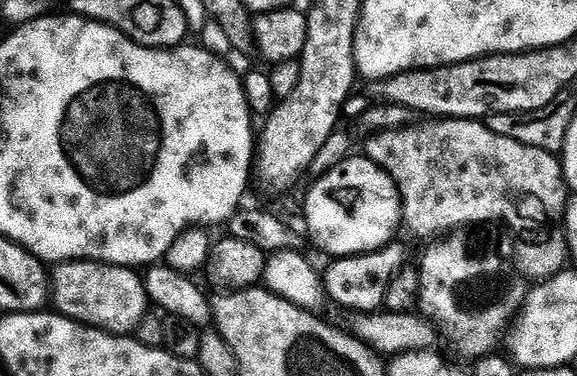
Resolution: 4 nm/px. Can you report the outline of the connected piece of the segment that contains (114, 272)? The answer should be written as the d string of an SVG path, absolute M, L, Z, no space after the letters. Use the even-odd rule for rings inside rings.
M66 261L57 264L55 269L50 277L50 301L55 312L71 321L106 333L132 335L150 313L144 278L135 268L108 265L105 261Z

